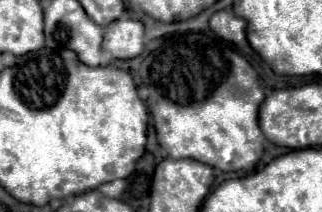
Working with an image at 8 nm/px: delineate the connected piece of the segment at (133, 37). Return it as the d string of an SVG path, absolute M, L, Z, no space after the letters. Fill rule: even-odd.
M119 18L105 26L103 48L111 52L115 58L129 60L141 56L145 48L145 28L139 20Z

